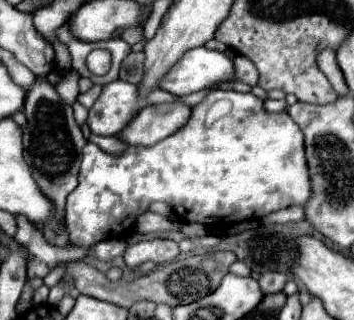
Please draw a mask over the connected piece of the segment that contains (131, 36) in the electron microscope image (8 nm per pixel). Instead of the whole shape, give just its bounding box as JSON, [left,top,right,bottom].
[119,27,143,45]

